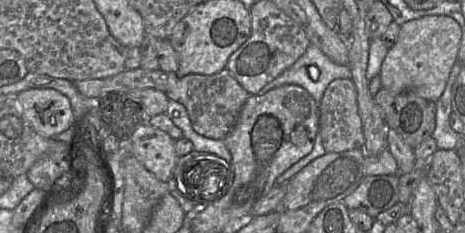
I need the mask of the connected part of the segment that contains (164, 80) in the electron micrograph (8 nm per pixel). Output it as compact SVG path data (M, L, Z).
M139 67L107 78L72 82L78 91L87 97L103 97L109 93L124 94L147 88L160 90L167 95L169 100L177 101L186 108L191 124L197 133L214 140L224 140L231 132L244 104L251 96L226 68L214 75L188 74L180 76L177 73L164 72L161 69L146 70Z

